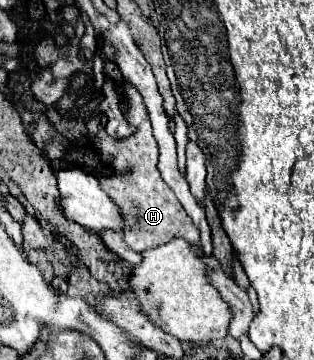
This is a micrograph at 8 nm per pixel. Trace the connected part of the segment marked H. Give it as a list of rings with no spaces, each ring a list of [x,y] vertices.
[[[130,83],[122,85],[122,93],[126,95],[126,101],[122,101],[120,109],[126,115],[126,121],[130,125],[134,125],[138,131],[132,137],[118,141],[118,139],[112,139],[104,129],[100,129],[98,141],[94,145],[100,149],[102,161],[108,163],[116,171],[114,177],[102,177],[100,185],[112,197],[112,201],[116,205],[120,205],[120,209],[122,209],[122,215],[126,221],[126,227],[122,233],[124,241],[130,245],[130,249],[134,249],[138,253],[164,245],[174,237],[184,237],[190,243],[198,245],[200,231],[196,231],[196,225],[192,223],[192,219],[188,219],[184,207],[180,207],[178,199],[172,195],[170,187],[164,183],[164,179],[160,177],[160,171],[156,167],[158,145],[154,141],[142,97]]]

